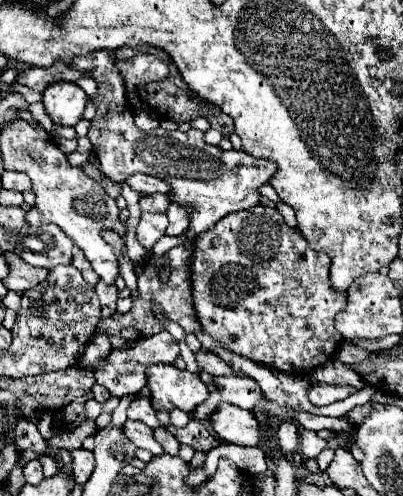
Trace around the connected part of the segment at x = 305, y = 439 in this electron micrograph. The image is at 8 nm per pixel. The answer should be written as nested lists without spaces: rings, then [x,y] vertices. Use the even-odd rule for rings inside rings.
[[[302,430],[300,432],[300,452],[302,456],[308,460],[308,458],[316,458],[318,452],[322,452],[322,448],[326,448],[326,440],[318,438],[316,432],[312,430]]]

